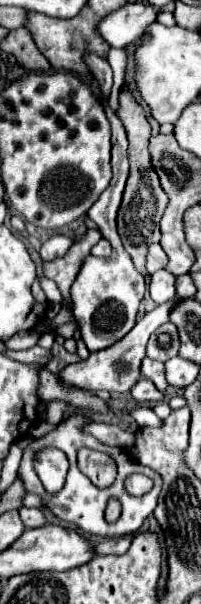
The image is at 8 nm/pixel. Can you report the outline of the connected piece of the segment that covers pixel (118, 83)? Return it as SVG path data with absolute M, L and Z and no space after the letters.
M111 48L107 60L113 70L114 81L108 103L111 109L116 112L119 108L119 91L124 83L125 67L127 63L126 49Z

